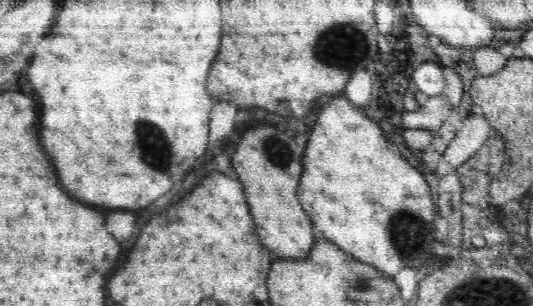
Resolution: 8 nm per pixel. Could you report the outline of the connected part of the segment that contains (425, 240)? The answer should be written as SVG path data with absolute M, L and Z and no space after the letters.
M333 97L319 113L319 119L315 121L315 127L313 127L313 133L311 133L311 139L307 143L307 149L304 149L304 155L302 156L301 162L303 162L303 174L299 181L297 189L297 198L303 206L305 213L311 218L315 231L319 233L319 237L316 239L326 239L331 243L335 243L339 249L352 255L355 259L376 267L381 275L386 275L394 279L395 275L403 269L403 267L411 267L411 269L421 269L423 265L427 265L427 259L434 256L433 245L437 241L435 233L437 229L433 224L437 213L435 213L435 203L431 196L431 188L429 182L427 182L426 176L418 169L413 167L406 155L401 155L393 148L391 143L388 141L383 130L377 123L373 122L366 116L362 111L357 111L347 99L341 99L341 97Z

